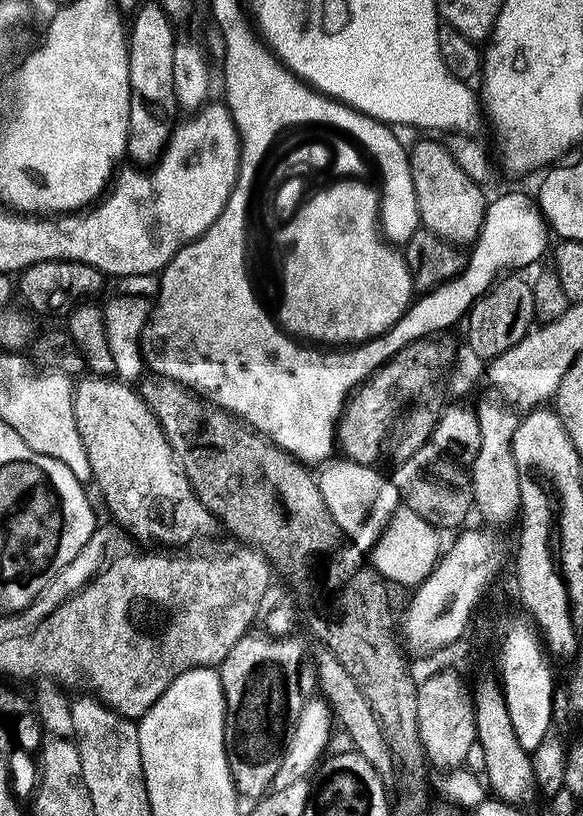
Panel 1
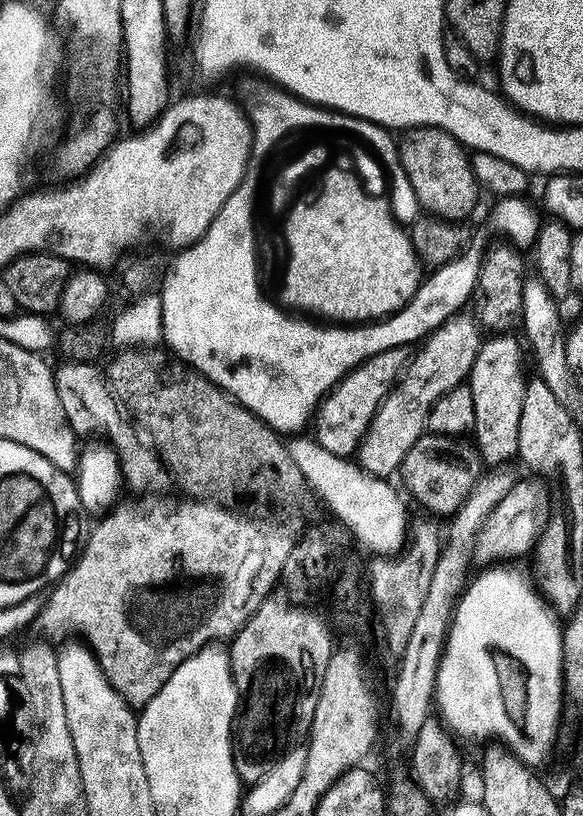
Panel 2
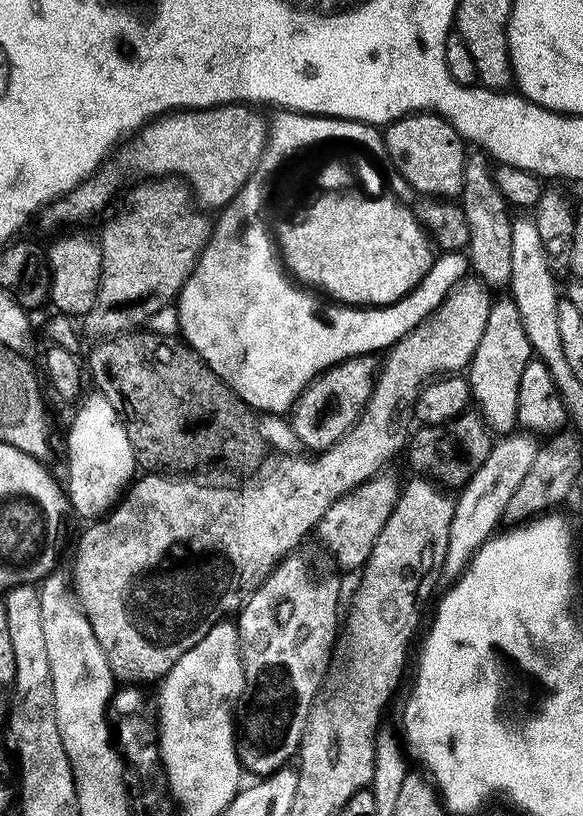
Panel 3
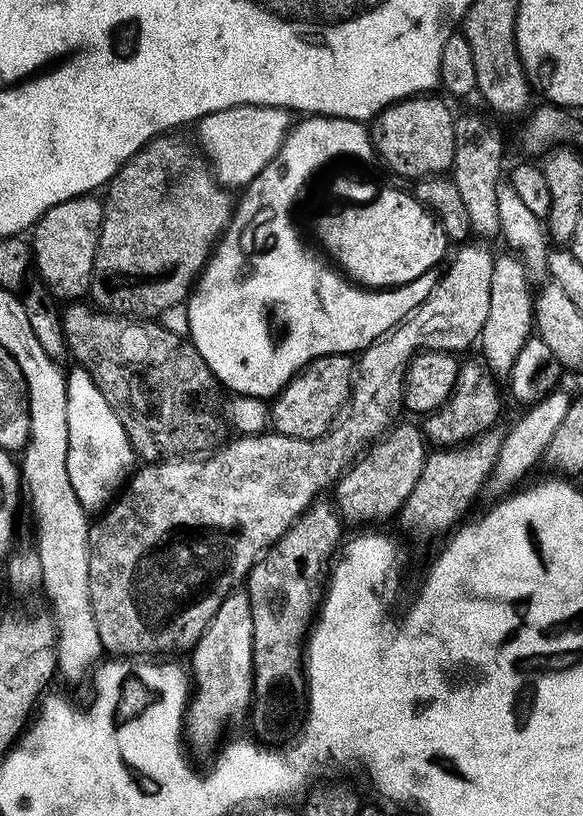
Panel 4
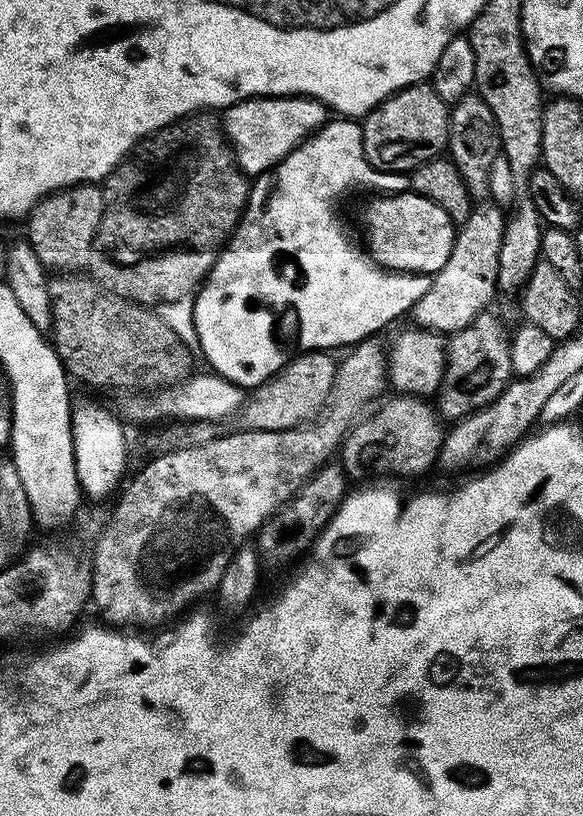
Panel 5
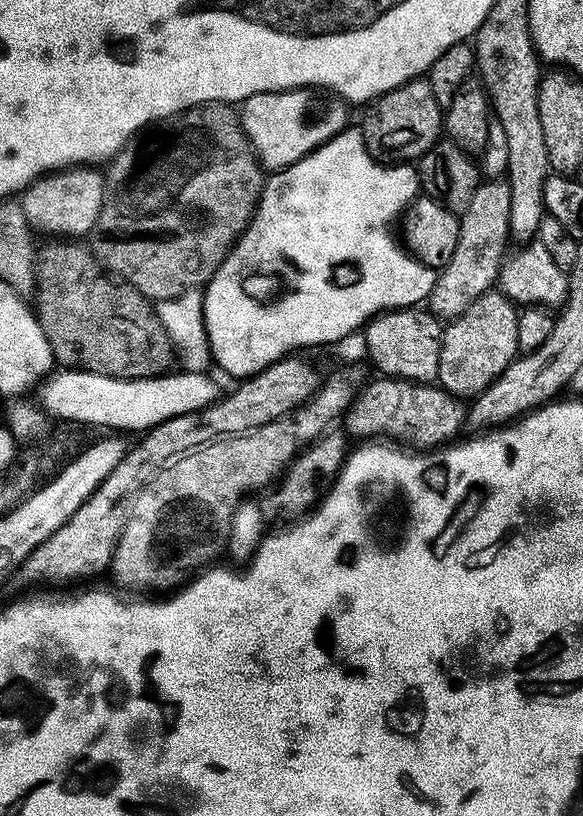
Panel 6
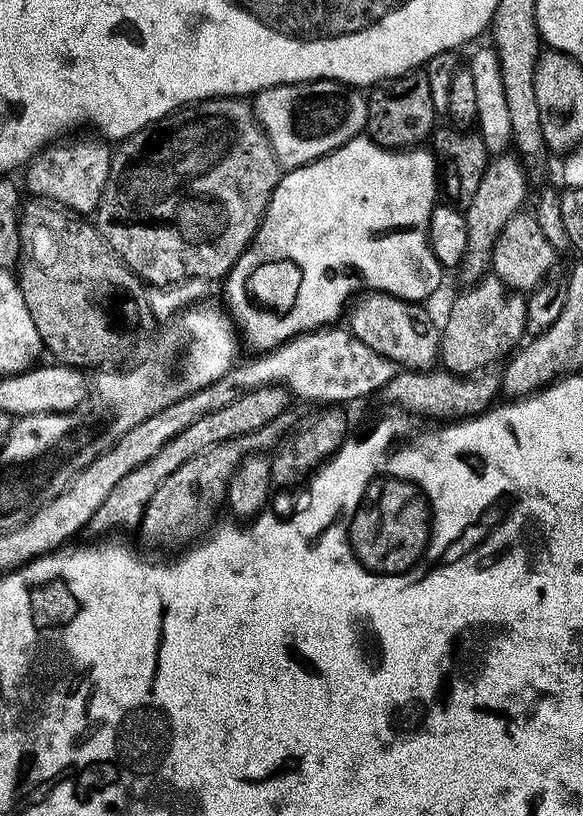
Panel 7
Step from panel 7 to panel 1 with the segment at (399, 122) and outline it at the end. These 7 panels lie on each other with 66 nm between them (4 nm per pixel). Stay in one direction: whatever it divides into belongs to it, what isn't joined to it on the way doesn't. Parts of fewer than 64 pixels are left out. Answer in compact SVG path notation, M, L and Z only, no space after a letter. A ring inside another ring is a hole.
M439 139L420 140L416 145L411 145L408 158L421 225L451 244L471 245L484 225L485 189L474 183L470 174L454 162L450 150L446 150Z

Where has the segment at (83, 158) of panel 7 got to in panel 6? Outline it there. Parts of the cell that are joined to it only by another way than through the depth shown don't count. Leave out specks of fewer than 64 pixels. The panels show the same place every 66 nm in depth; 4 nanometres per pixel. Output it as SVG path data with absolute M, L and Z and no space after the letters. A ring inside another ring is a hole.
M95 167L74 168L49 173L24 190L20 198L29 227L56 238L82 238L95 229L104 201L104 175Z

